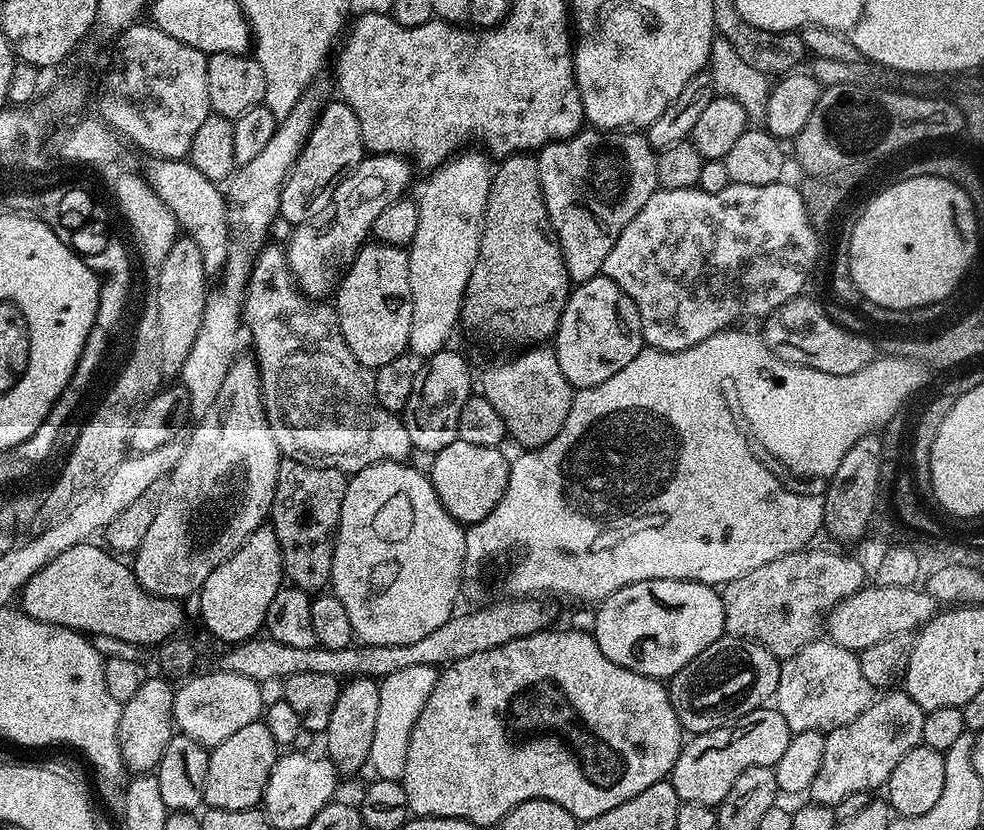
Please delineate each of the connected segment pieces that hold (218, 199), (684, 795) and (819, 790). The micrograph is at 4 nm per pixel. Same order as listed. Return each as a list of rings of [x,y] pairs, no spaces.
[[[187,159],[147,161],[146,181],[158,198],[176,215],[177,225],[183,235],[193,240],[202,254],[202,265],[208,278],[219,277],[228,262],[230,247],[230,225],[227,218],[227,199],[217,181],[206,178],[206,174],[194,170]]]
[[[775,707],[755,708],[732,724],[693,735],[689,739],[692,741],[681,747],[670,773],[670,783],[683,803],[718,805],[730,794],[730,786],[734,786],[734,778],[742,770],[750,770],[750,766],[775,766],[786,746],[790,746],[793,735],[790,726],[786,726],[786,718]]]
[[[888,690],[877,695],[854,722],[825,735],[822,766],[814,782],[810,782],[807,799],[814,804],[834,806],[842,802],[842,798],[850,798],[850,794],[872,794],[875,788],[883,789],[894,766],[898,766],[910,750],[921,747],[924,713],[903,690]]]

